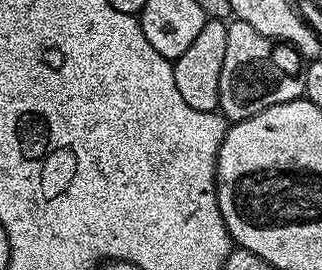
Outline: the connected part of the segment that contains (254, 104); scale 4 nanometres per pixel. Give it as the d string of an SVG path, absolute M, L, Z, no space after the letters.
M233 19L226 30L226 62L222 62L220 107L225 121L235 122L254 118L270 106L301 99L304 95L306 64L296 49L288 44L258 34L250 22Z

